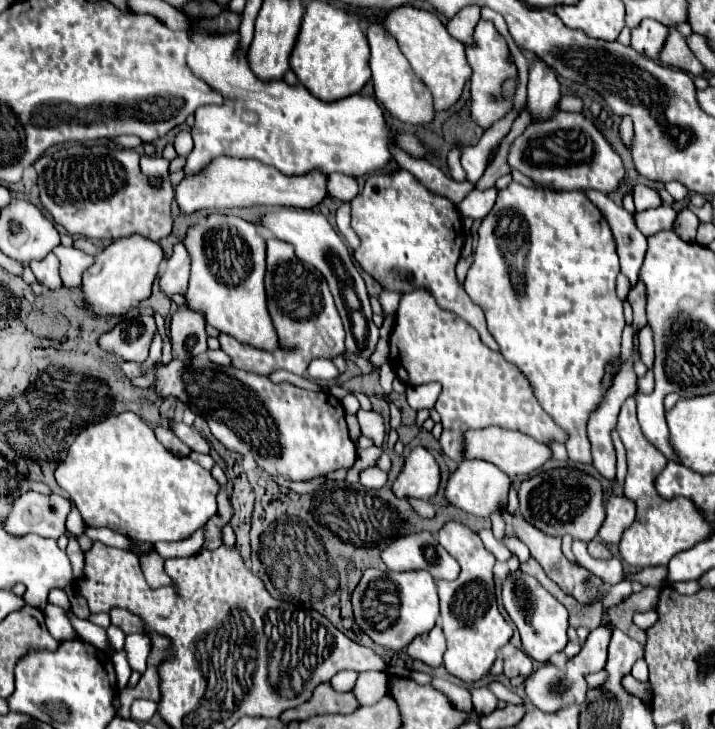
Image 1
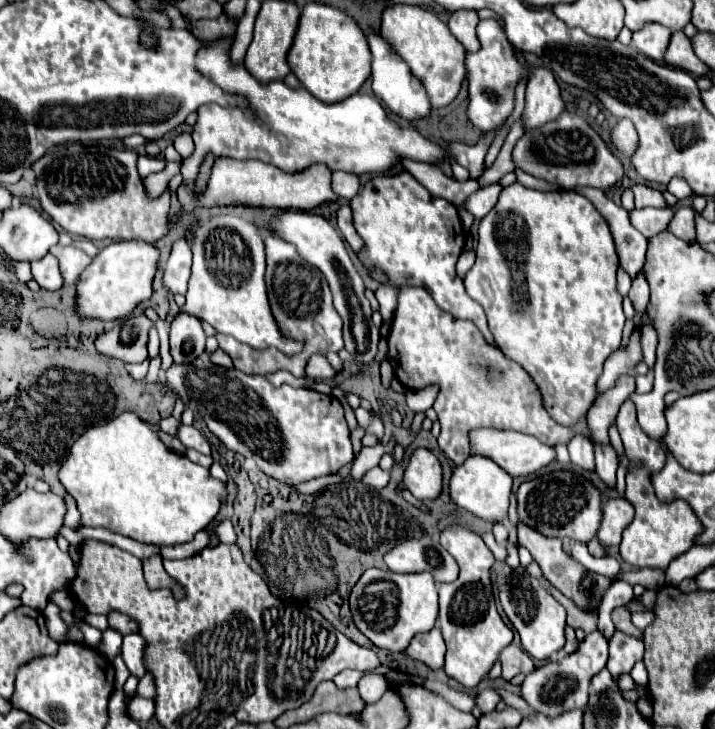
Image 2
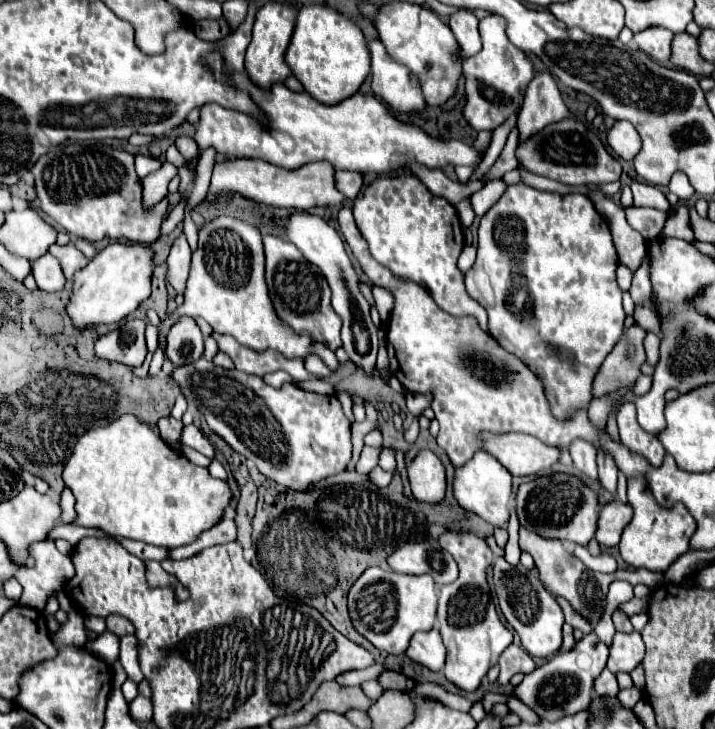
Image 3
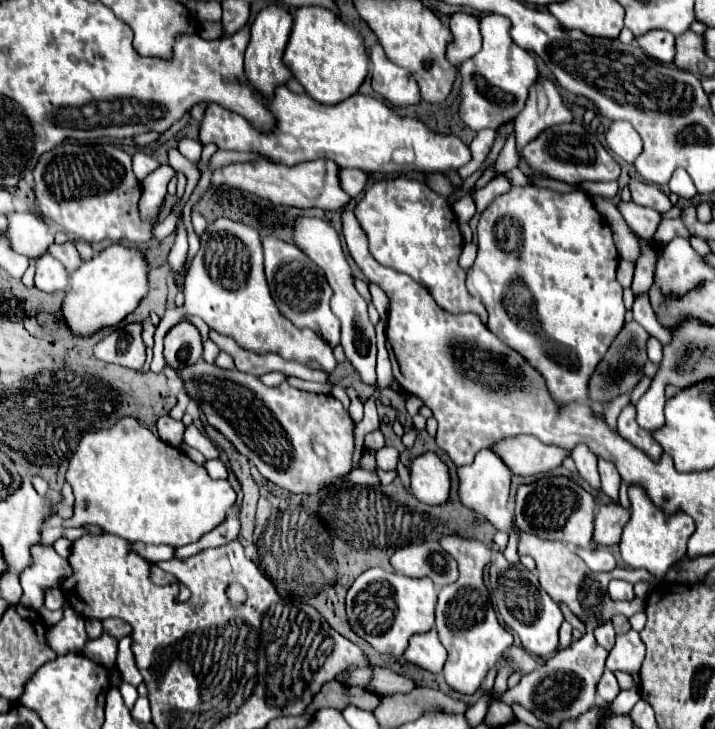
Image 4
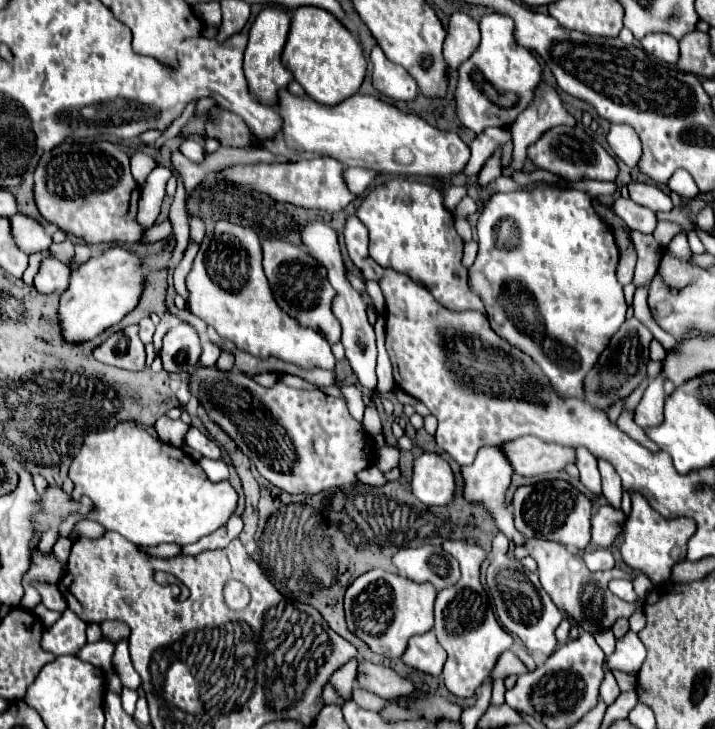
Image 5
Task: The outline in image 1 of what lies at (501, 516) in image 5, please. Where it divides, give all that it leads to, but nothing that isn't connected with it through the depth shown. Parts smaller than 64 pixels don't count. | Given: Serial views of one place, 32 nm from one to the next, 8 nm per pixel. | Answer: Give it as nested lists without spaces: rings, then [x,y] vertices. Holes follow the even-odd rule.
[[[464,460],[456,472],[452,472],[446,488],[446,498],[452,506],[462,508],[474,516],[490,518],[492,514],[500,514],[508,506],[508,490],[510,490],[510,476],[504,474],[498,466],[486,460]]]

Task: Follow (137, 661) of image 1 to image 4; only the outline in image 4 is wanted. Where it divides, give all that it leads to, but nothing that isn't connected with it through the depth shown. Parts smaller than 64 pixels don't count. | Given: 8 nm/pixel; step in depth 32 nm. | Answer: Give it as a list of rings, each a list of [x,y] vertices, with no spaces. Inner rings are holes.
[[[122,638],[118,642],[118,654],[116,654],[116,668],[122,674],[122,682],[138,686],[142,682],[142,676],[132,662],[132,650],[130,650],[130,638]]]

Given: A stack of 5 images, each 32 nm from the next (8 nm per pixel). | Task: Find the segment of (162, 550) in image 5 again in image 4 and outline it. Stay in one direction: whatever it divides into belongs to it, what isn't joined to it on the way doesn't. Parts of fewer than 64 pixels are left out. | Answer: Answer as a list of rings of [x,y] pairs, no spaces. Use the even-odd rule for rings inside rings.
[[[132,544],[136,548],[136,552],[140,552],[140,556],[148,558],[148,560],[168,560],[174,556],[176,548],[174,546],[166,546],[166,544],[160,544],[160,546],[146,546],[146,544]]]

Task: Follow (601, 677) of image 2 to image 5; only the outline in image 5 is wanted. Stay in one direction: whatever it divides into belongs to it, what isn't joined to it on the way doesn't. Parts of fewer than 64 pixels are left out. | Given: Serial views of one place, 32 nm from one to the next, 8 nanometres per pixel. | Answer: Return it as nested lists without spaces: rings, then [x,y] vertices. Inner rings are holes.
[[[608,672],[608,674],[604,676],[604,680],[602,680],[602,686],[600,686],[600,698],[602,698],[606,704],[612,704],[612,702],[618,698],[618,694],[620,694],[620,688],[618,688],[614,676]]]

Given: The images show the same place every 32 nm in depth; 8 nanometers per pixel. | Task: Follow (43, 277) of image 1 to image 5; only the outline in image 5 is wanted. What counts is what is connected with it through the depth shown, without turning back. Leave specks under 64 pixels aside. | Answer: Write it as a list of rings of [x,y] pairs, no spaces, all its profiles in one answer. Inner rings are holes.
[[[46,258],[40,264],[40,270],[34,278],[34,286],[42,294],[64,292],[68,288],[68,278],[70,278],[70,270],[64,262],[60,262],[56,258]]]

